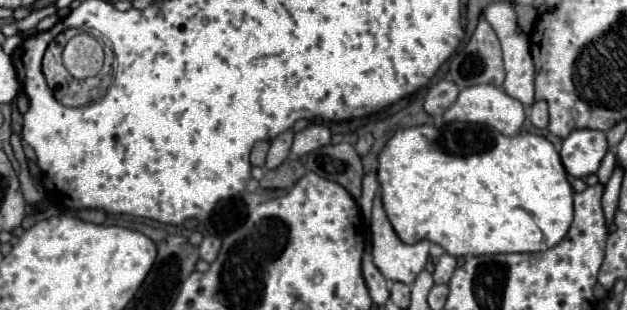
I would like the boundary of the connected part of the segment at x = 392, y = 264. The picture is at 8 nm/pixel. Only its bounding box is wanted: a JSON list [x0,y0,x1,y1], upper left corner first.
[371,195,429,285]

